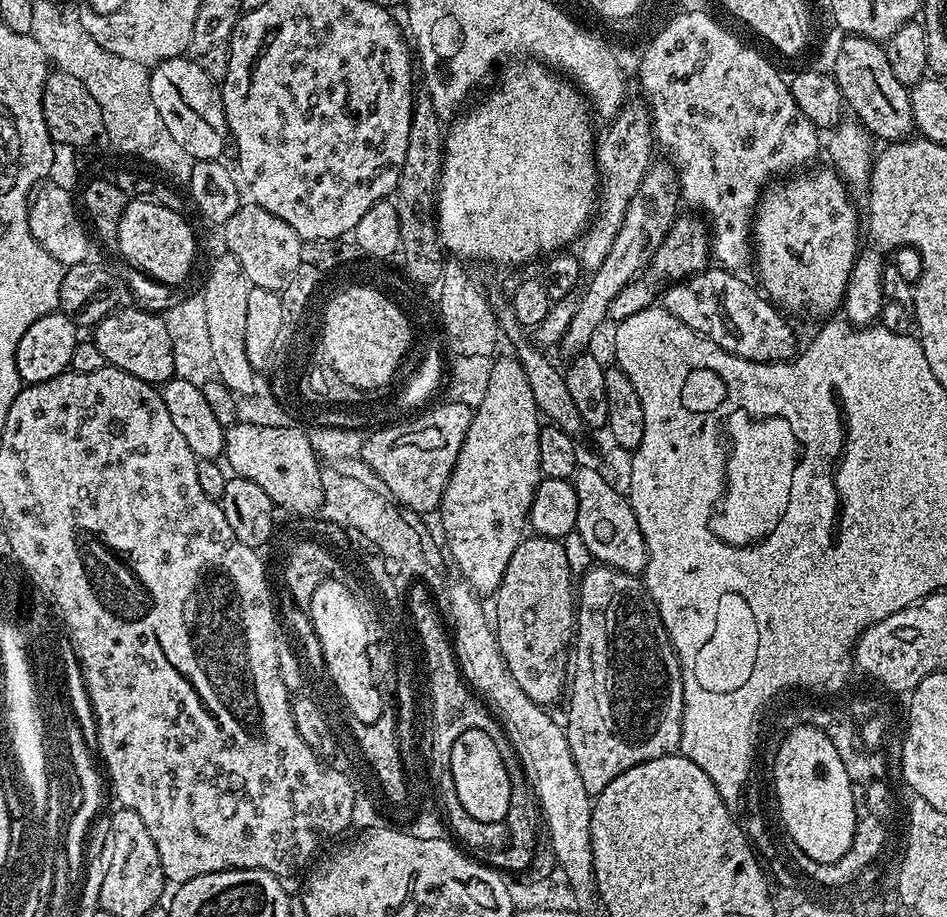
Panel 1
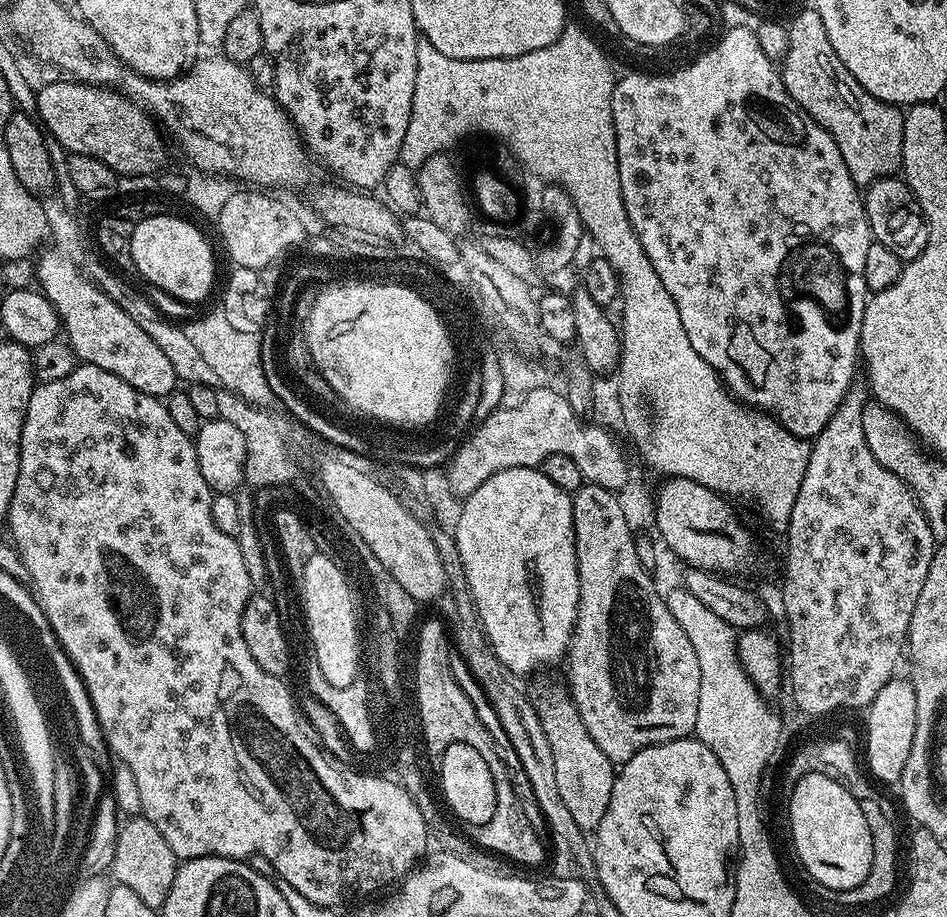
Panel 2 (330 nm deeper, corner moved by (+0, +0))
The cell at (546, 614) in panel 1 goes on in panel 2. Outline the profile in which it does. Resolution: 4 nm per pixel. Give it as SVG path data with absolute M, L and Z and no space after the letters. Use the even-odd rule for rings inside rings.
M563 683L560 684L538 685L536 696L534 692L531 701L542 722L542 730L546 730L546 738L550 741L550 750L554 754L554 771L558 777L562 802L566 802L580 831L592 834L602 822L606 806L610 806L610 790L614 790L617 769L612 760L602 754L598 742L590 738L590 730L586 730L586 722L582 722L582 714L578 714L578 706L572 701L571 691Z

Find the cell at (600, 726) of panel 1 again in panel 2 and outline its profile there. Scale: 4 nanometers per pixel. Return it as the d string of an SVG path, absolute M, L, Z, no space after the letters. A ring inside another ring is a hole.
M585 482L572 496L572 521L576 535L576 565L578 566L580 601L572 631L572 641L569 642L566 653L566 665L568 664L566 684L571 691L572 701L578 706L578 714L582 714L582 722L586 722L586 730L590 730L590 738L594 738L594 742L598 742L602 754L606 754L606 758L610 758L613 765L619 766L630 758L634 758L634 754L638 754L650 746L671 740L681 740L682 737L692 736L695 733L698 722L698 690L700 689L698 657L694 654L694 646L690 646L690 638L686 638L686 630L682 630L682 626L678 626L678 622L674 622L674 614L670 614L667 599L662 592L660 596L659 590L656 589L657 581L654 579L653 573L647 572L638 562L635 554L636 536L630 526L626 524L625 515L618 506L616 493L611 492L609 488Z

